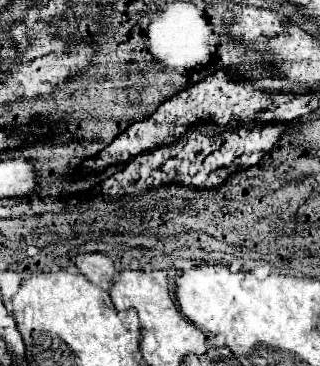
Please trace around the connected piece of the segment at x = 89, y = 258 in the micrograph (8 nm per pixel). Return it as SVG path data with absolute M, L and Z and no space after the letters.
M85 252L75 256L75 266L79 272L89 278L97 286L109 286L109 282L115 276L115 266L113 262L103 254L103 252Z

